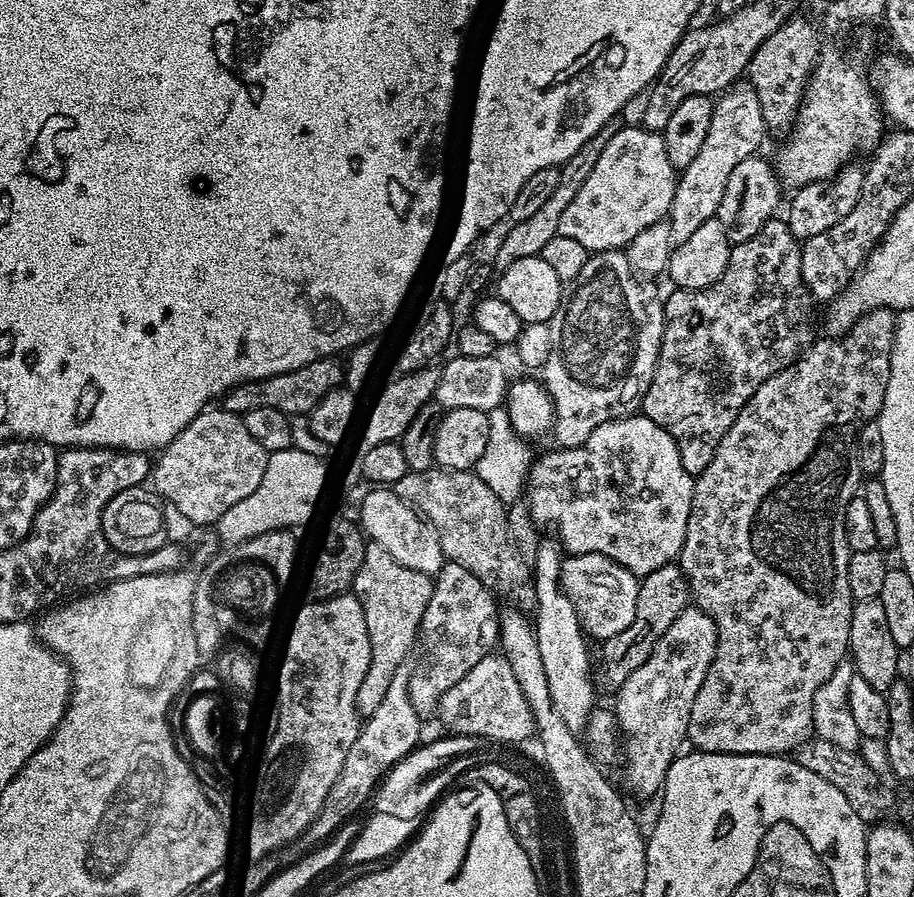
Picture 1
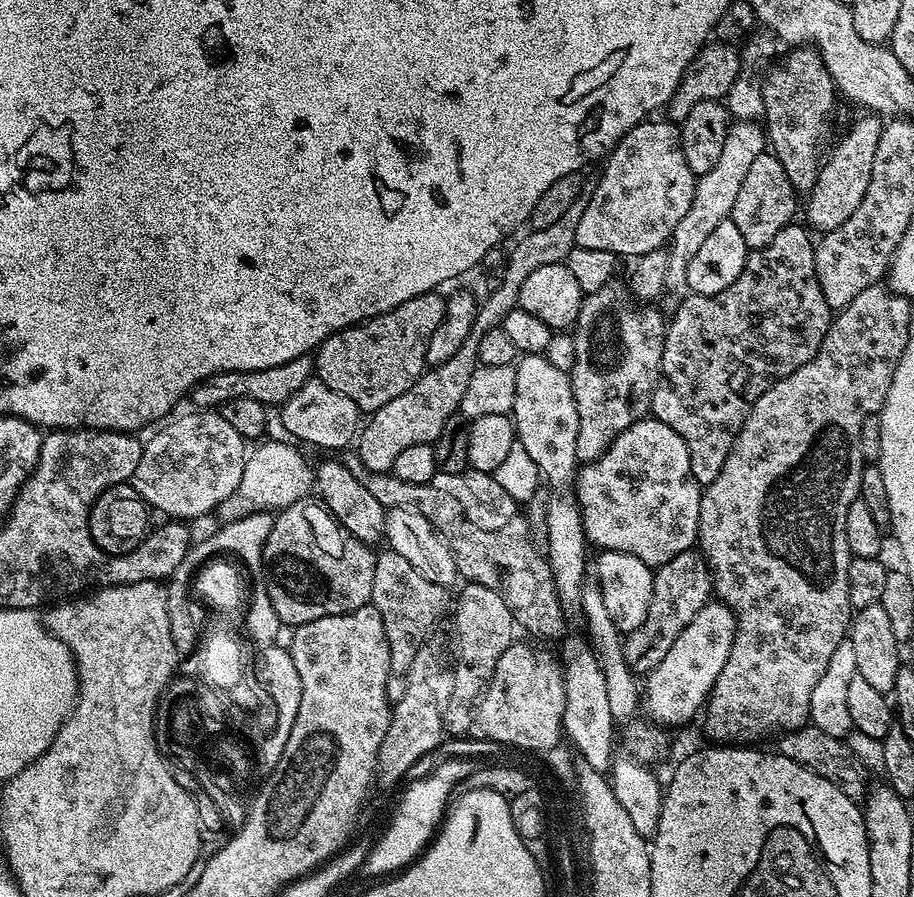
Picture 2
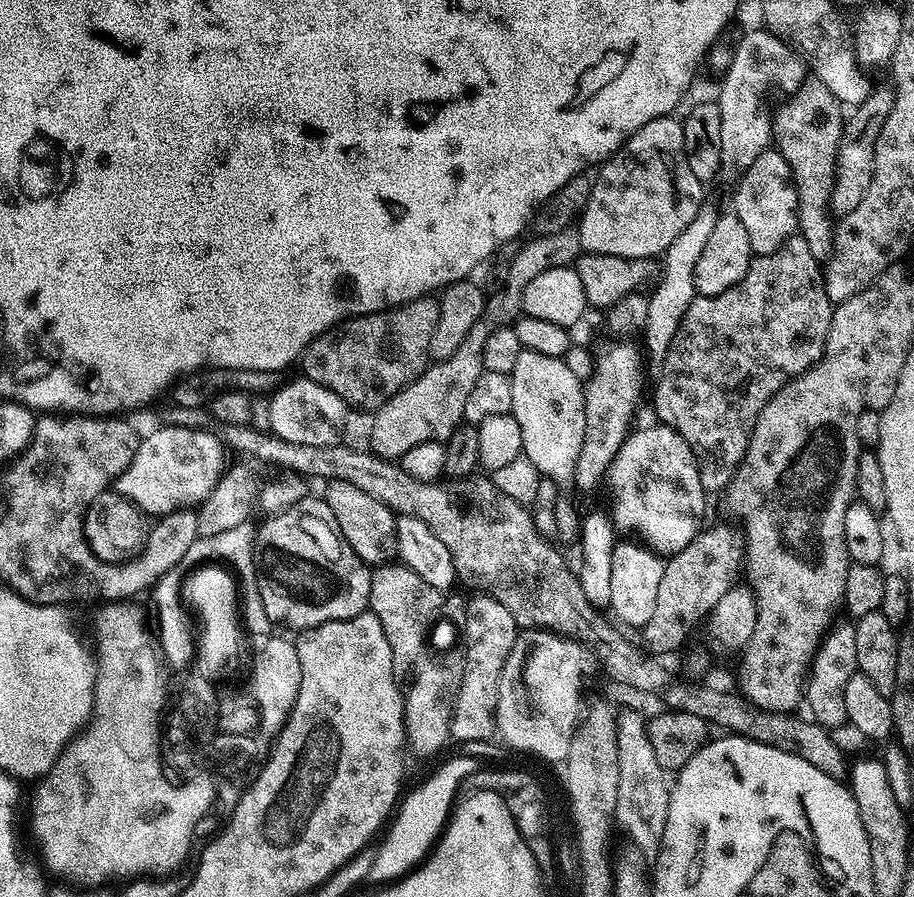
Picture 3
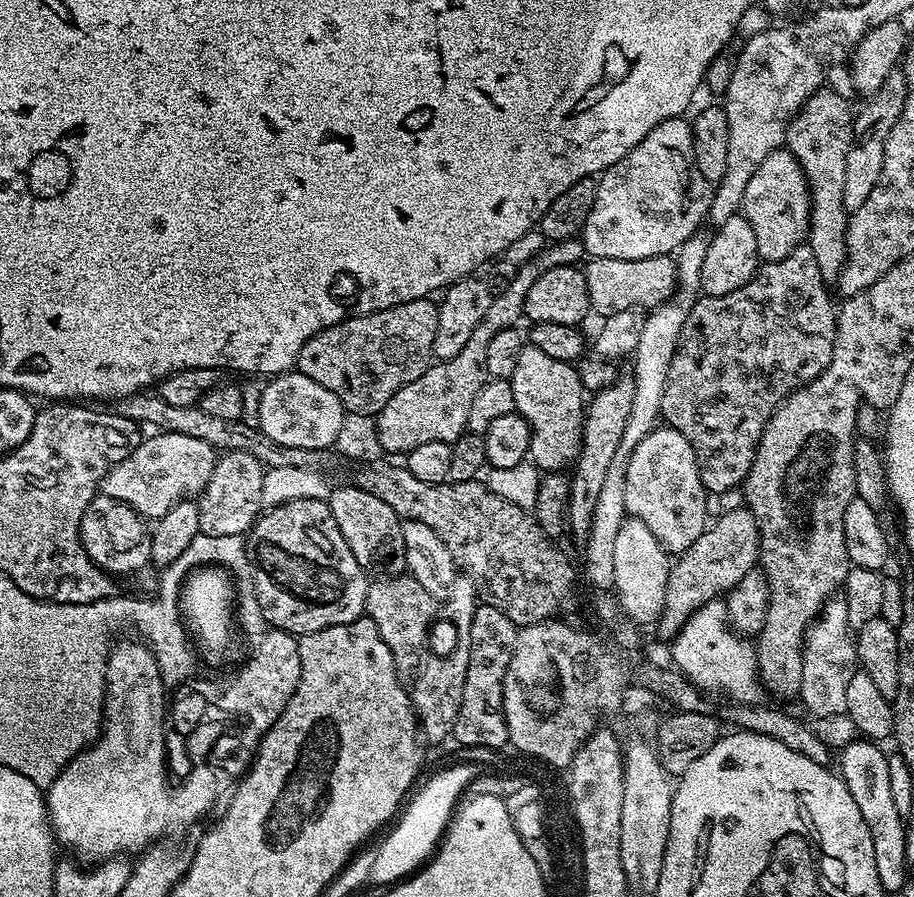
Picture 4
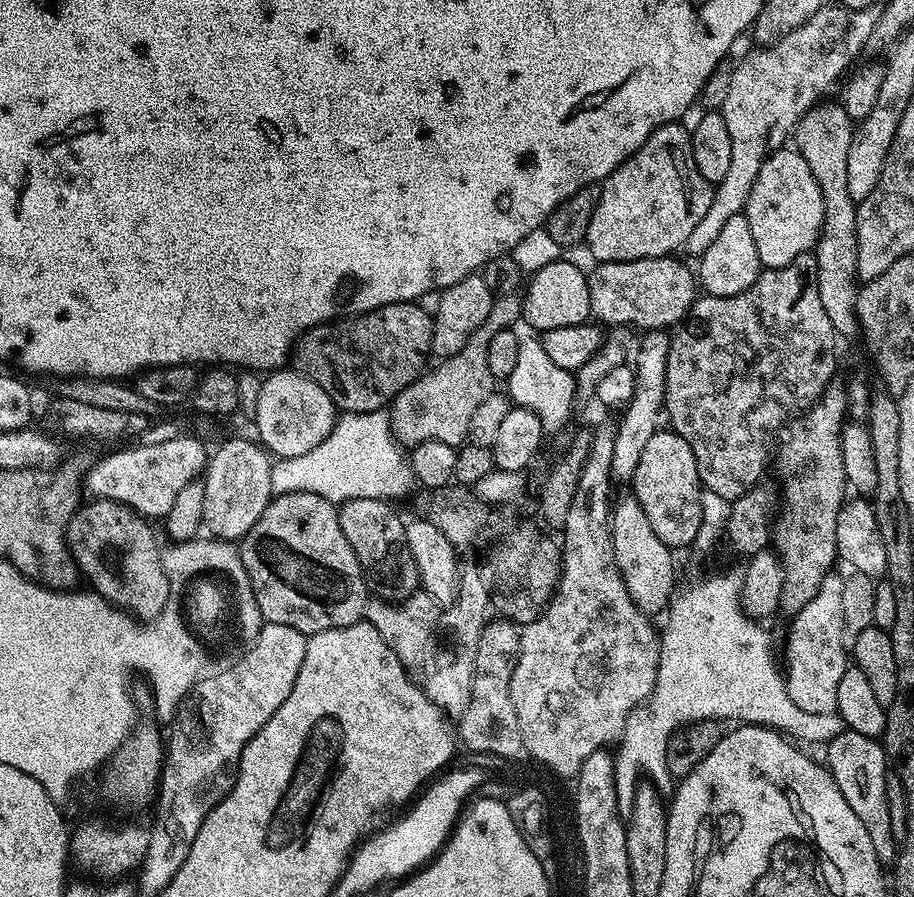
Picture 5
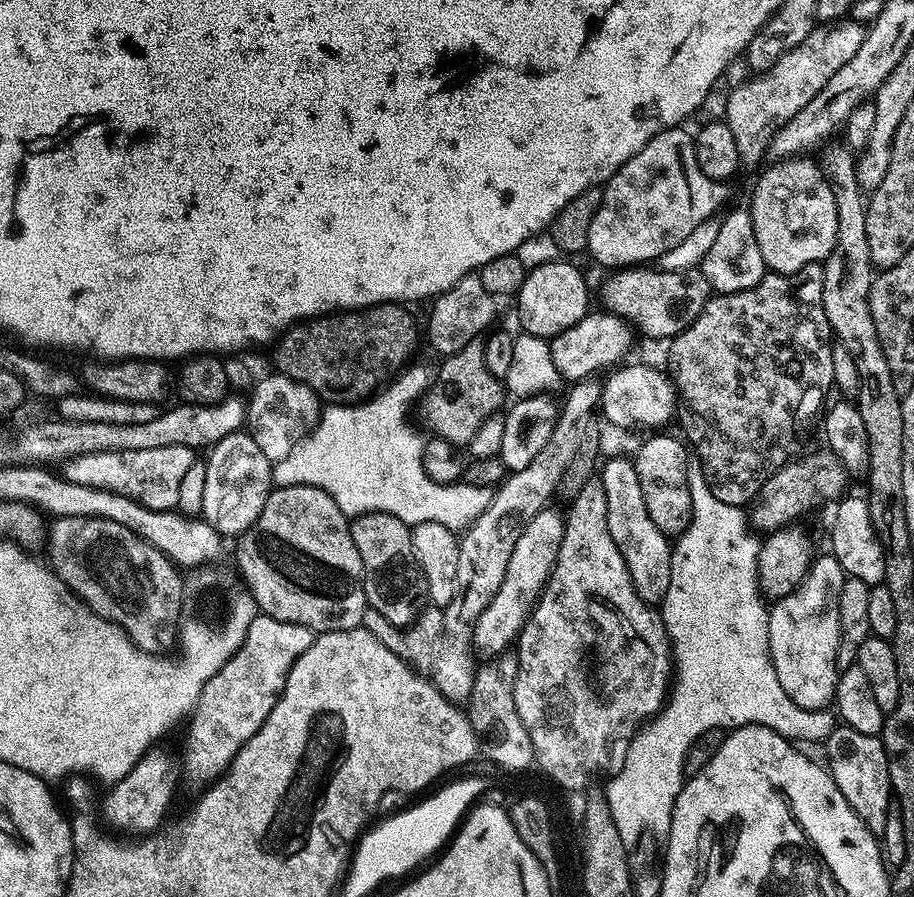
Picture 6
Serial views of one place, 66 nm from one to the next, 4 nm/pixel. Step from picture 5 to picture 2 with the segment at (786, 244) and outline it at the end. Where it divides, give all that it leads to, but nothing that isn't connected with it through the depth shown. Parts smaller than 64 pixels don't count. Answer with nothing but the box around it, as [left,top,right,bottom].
[730,151,798,250]

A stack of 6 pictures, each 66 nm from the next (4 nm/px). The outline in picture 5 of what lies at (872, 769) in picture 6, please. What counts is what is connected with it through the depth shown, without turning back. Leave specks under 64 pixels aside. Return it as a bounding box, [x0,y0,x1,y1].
[826,730,898,865]

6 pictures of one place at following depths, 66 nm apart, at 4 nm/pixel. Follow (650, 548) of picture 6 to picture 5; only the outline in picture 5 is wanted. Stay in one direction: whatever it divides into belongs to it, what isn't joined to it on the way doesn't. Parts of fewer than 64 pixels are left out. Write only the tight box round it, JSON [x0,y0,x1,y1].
[610,494,678,614]

